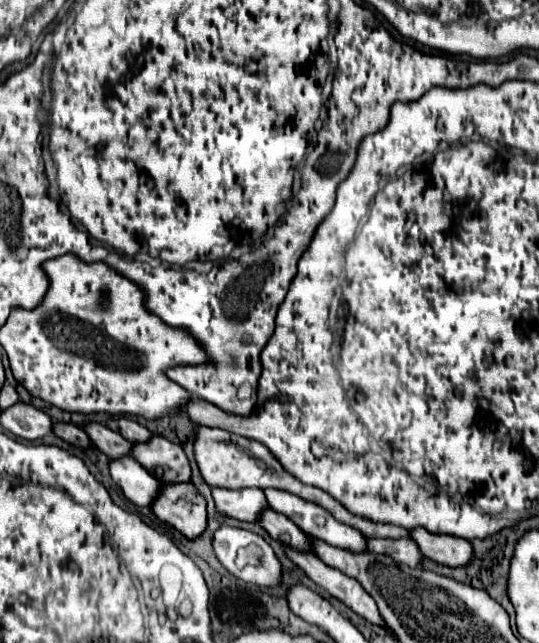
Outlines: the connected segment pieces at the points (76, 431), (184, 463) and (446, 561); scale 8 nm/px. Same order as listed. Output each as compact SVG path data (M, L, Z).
M55 423L55 435L61 437L63 441L67 441L71 445L77 445L77 447L83 447L83 449L93 445L89 435L81 427L71 425L71 423Z
M153 435L149 443L135 443L133 457L161 483L185 483L191 479L191 465L183 447L161 435Z
M425 529L411 531L411 539L421 545L423 555L447 567L467 567L473 559L473 545L453 535L433 535Z

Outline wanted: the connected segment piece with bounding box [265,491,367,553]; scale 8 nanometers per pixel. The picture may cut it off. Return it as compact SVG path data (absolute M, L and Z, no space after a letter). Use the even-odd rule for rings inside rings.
M265 491L265 497L273 511L293 519L293 523L297 523L297 527L301 527L307 535L353 553L367 551L367 539L357 529L337 523L337 519L333 519L333 515L329 515L323 507L305 503L305 499L297 499L297 495L289 495L285 491Z

